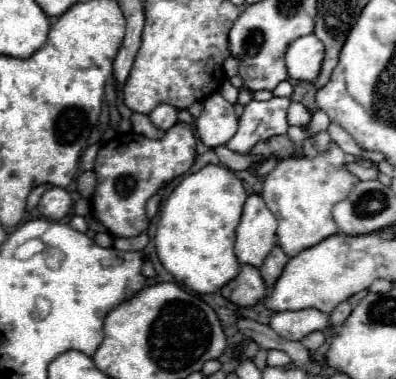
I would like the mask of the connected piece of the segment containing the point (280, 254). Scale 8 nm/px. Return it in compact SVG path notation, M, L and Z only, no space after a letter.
M273 246L273 250L271 250L269 256L265 258L263 266L259 268L259 272L261 272L261 276L263 276L263 280L265 280L265 284L267 284L269 288L271 288L271 286L275 284L275 280L281 276L281 272L283 272L287 260L289 260L289 256L287 256L279 246Z

